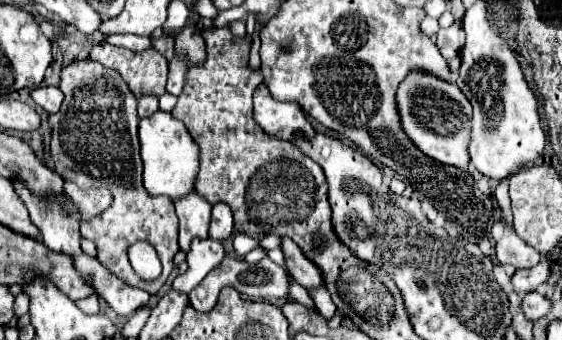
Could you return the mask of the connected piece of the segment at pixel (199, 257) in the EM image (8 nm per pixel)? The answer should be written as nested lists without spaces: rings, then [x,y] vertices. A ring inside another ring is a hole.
[[[197,240],[191,246],[191,252],[187,254],[189,270],[173,280],[173,290],[189,294],[213,268],[217,268],[225,258],[223,244],[207,240]]]

